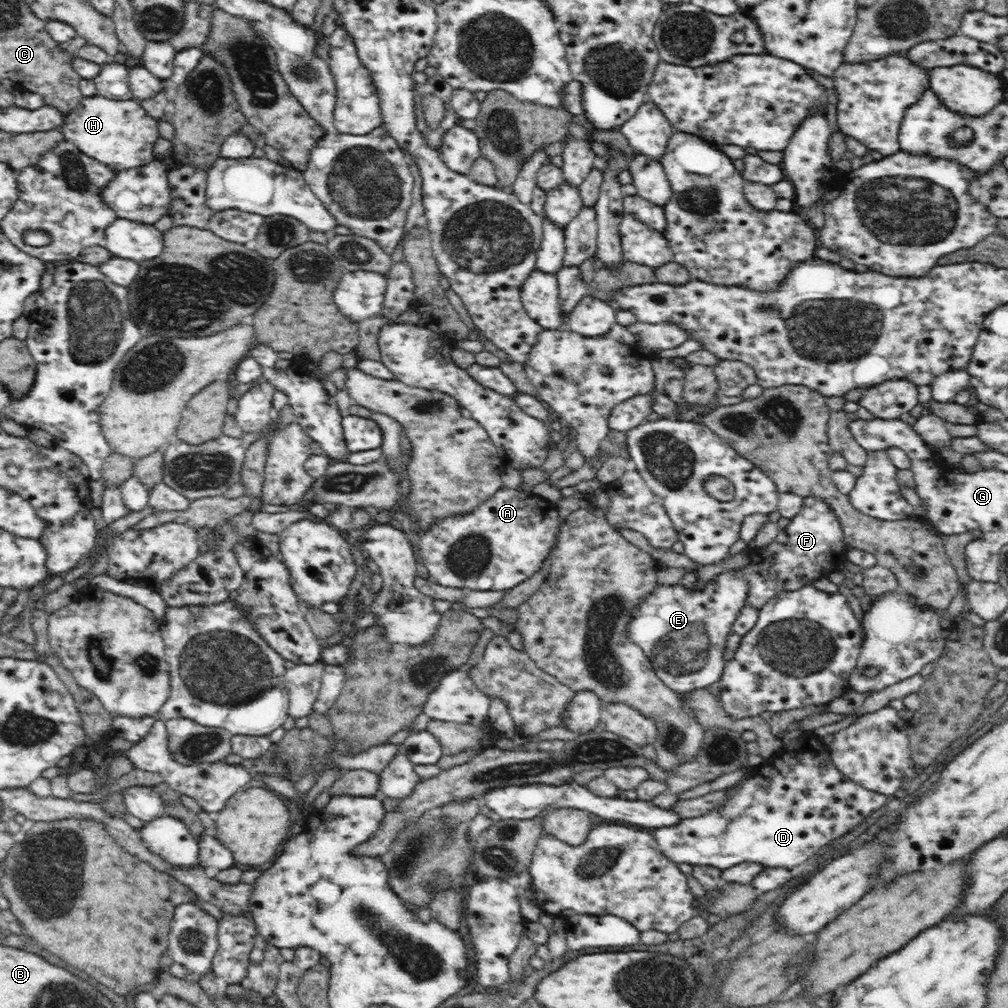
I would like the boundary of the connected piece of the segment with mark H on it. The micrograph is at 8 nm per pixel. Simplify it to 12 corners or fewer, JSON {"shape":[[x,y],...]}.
{"shape":[[83,97],[64,140],[114,172],[153,162],[157,119],[134,98]]}

